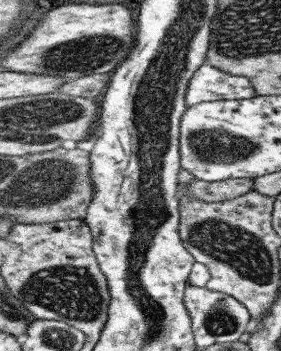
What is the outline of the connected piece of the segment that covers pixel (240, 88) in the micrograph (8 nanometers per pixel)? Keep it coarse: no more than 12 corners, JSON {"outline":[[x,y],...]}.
{"outline":[[205,62],[190,78],[189,107],[255,95],[247,77]]}

